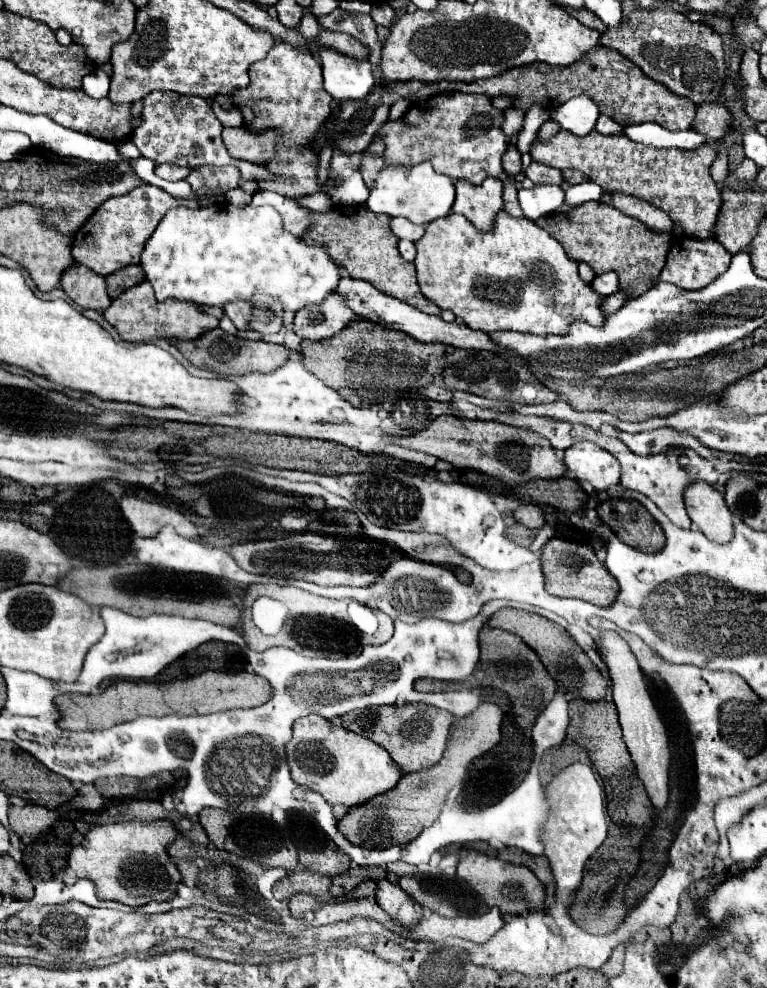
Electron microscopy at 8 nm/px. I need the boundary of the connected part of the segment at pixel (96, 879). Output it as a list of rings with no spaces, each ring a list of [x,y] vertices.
[[[128,821],[94,825],[84,841],[72,847],[64,869],[64,883],[72,885],[78,877],[90,879],[96,885],[96,895],[108,901],[120,901],[130,907],[140,907],[150,901],[166,901],[176,895],[180,873],[166,853],[166,845],[176,839],[178,831],[172,821]]]

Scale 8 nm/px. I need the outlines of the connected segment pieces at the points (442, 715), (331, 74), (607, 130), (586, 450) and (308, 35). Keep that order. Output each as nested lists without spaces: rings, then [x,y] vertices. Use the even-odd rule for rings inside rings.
[[[410,703],[402,707],[386,705],[386,707],[358,709],[342,715],[342,725],[348,731],[364,735],[374,743],[382,745],[404,773],[412,773],[428,769],[442,759],[448,745],[448,729],[452,725],[452,719],[454,717],[444,709],[430,707],[424,703]]]
[[[320,49],[324,69],[324,89],[336,101],[364,99],[376,87],[372,65],[338,55],[332,49]]]
[[[600,115],[595,126],[595,130],[603,135],[615,135],[621,133],[622,127],[612,118],[606,115]]]
[[[590,441],[568,447],[564,451],[564,463],[576,479],[588,481],[594,489],[608,489],[620,481],[618,459]]]
[[[306,13],[298,25],[298,31],[304,35],[304,39],[314,39],[320,33],[320,23],[312,13]]]

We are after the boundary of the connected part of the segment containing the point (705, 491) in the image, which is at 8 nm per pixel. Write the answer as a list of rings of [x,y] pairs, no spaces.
[[[696,481],[684,489],[684,503],[692,523],[708,539],[716,543],[732,539],[732,513],[720,491],[704,481]]]

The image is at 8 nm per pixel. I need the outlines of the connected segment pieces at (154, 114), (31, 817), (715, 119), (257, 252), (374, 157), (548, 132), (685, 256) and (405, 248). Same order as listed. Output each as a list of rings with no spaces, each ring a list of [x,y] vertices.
[[[152,91],[142,99],[142,123],[134,129],[132,141],[140,153],[154,163],[174,163],[180,167],[202,167],[202,165],[236,165],[244,181],[274,179],[266,167],[236,161],[228,155],[222,143],[222,123],[216,119],[208,101],[200,97],[188,97],[174,91]]]
[[[26,803],[24,807],[12,805],[8,811],[8,819],[12,831],[16,831],[18,835],[38,835],[56,821],[54,811],[34,803]]]
[[[700,103],[696,107],[696,117],[692,121],[692,129],[710,137],[720,139],[730,127],[730,113],[722,103]]]
[[[224,203],[198,209],[170,209],[148,239],[140,265],[144,267],[146,279],[150,279],[158,301],[178,299],[224,307],[230,301],[252,301],[254,295],[260,293],[280,301],[284,311],[300,311],[306,305],[322,303],[338,287],[344,275],[342,265],[328,255],[324,245],[306,245],[286,231],[280,213],[274,207],[232,207]]]
[[[376,139],[368,147],[368,153],[364,153],[362,167],[360,167],[360,175],[362,175],[362,179],[364,179],[364,183],[368,187],[372,187],[372,179],[376,177],[376,171],[380,171],[380,167],[384,167],[382,151],[384,151],[384,143],[380,139]]]
[[[548,119],[546,123],[542,123],[542,127],[540,127],[540,131],[538,131],[538,139],[540,141],[546,141],[546,139],[550,139],[552,135],[556,135],[560,131],[560,125],[554,121],[554,119]]]
[[[676,235],[676,237],[672,237],[670,253],[668,253],[668,259],[662,269],[660,279],[676,285],[680,289],[696,291],[696,289],[702,289],[708,283],[712,283],[718,275],[722,275],[730,267],[730,259],[732,259],[732,255],[714,239],[698,241],[698,239],[686,237],[686,235]]]
[[[406,239],[398,241],[398,251],[406,261],[414,261],[414,257],[416,257],[416,247],[412,241],[406,241]]]

